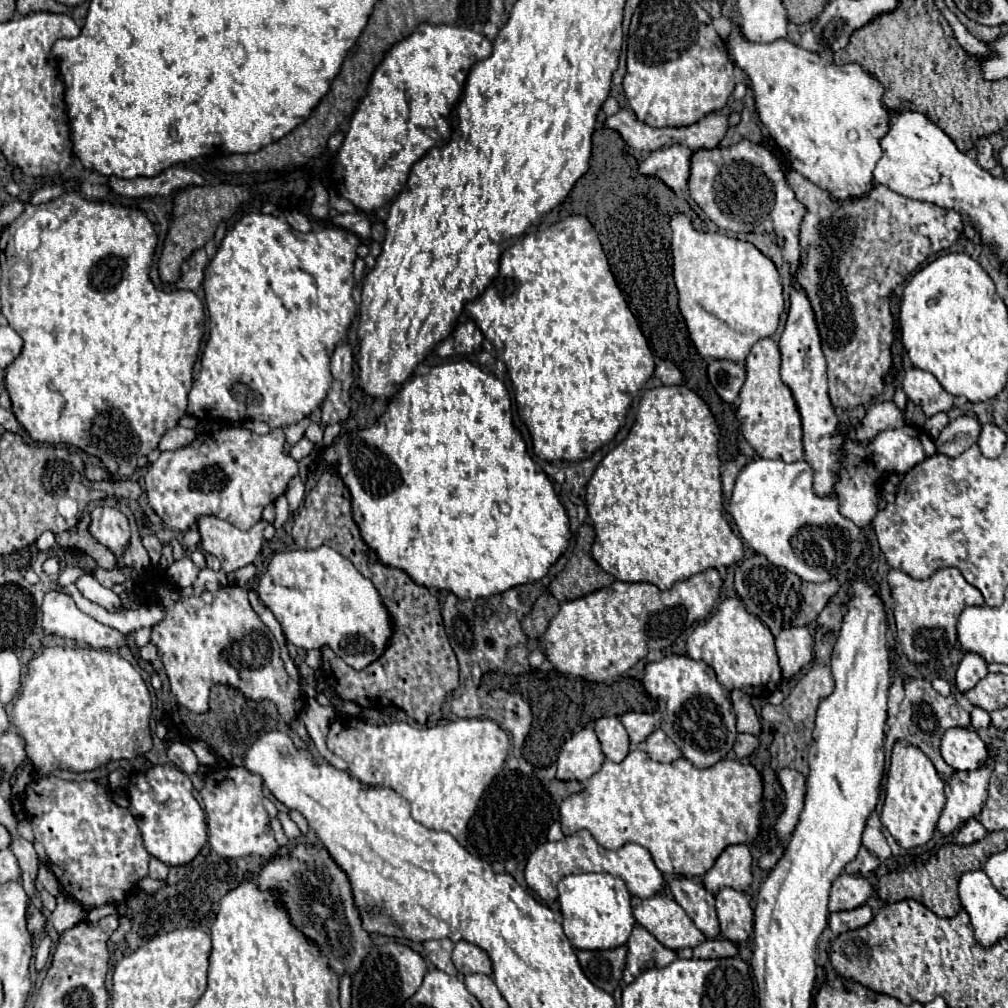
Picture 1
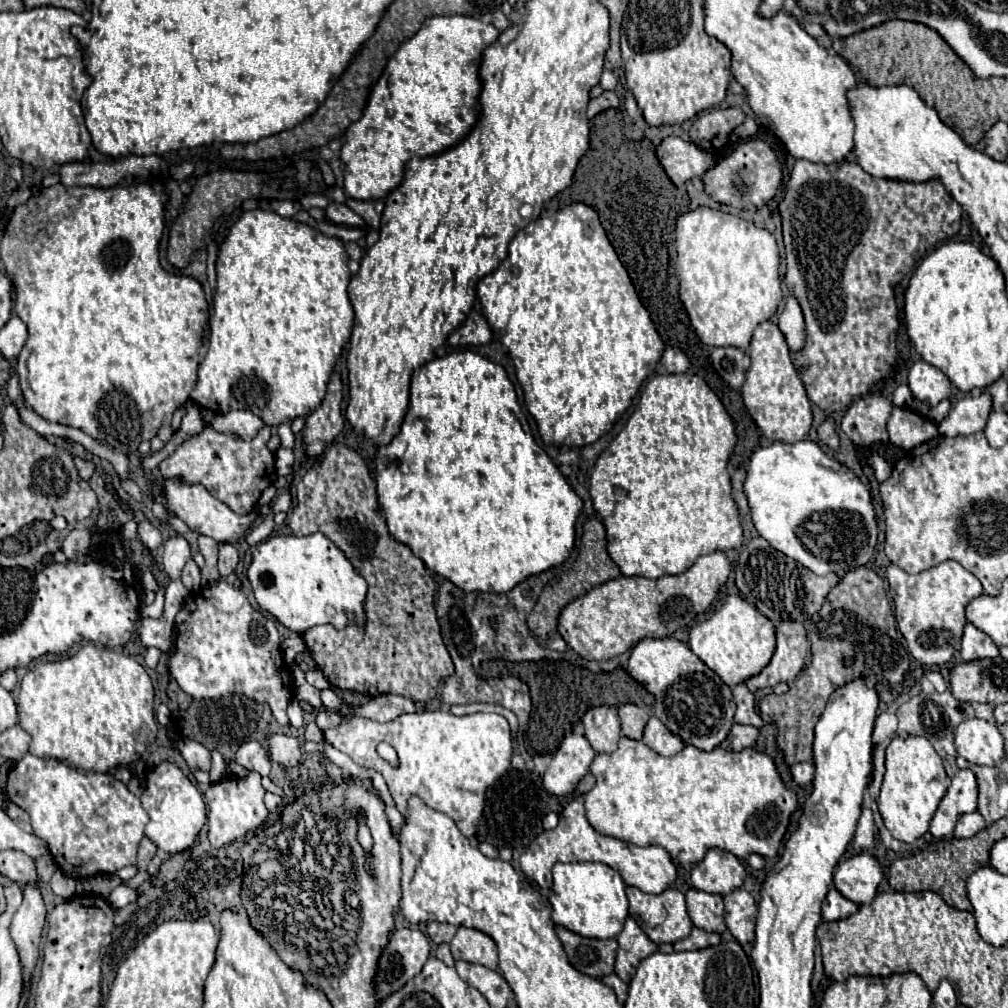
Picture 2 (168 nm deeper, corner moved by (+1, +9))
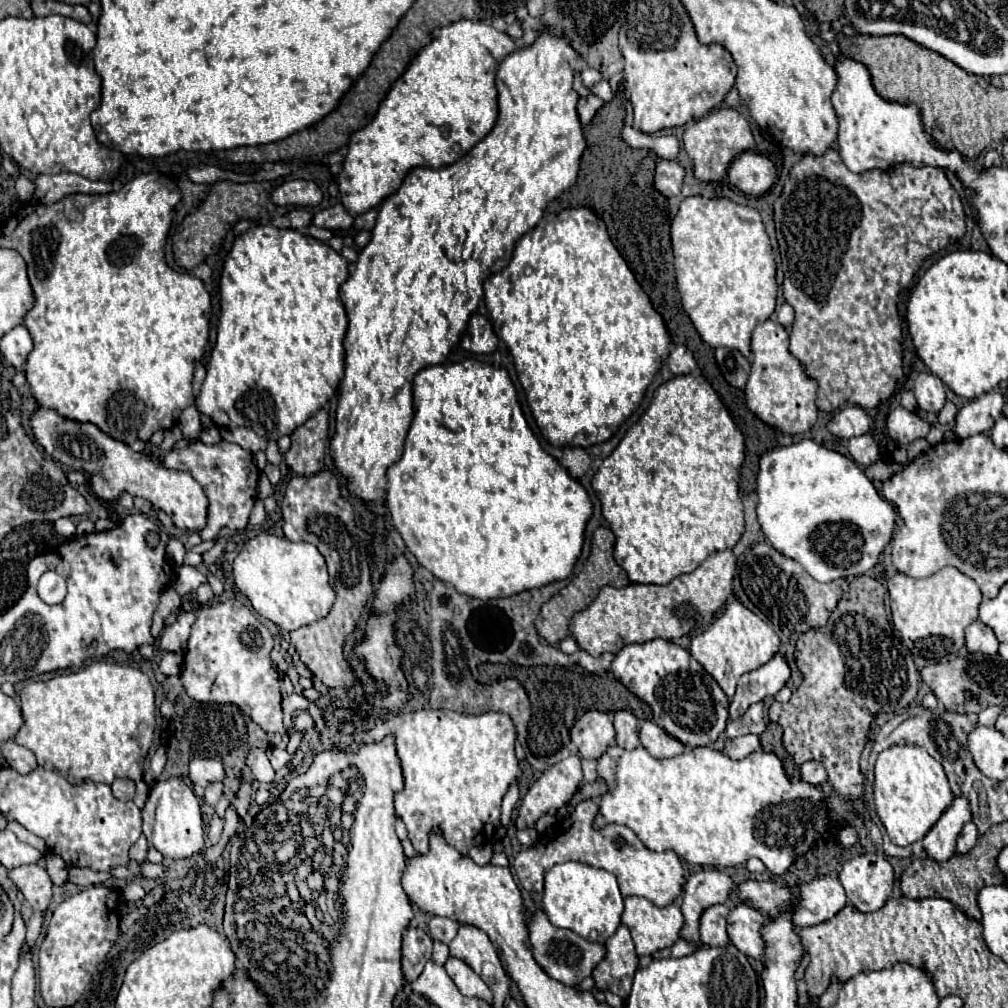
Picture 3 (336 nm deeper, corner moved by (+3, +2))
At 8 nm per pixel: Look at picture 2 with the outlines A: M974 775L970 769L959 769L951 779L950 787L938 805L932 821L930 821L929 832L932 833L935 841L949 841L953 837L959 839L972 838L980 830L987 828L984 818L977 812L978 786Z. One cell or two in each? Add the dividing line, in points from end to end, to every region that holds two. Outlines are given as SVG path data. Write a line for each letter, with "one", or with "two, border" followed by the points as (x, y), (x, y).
A: two, border (976, 811), (964, 813), (955, 822), (954, 836)

